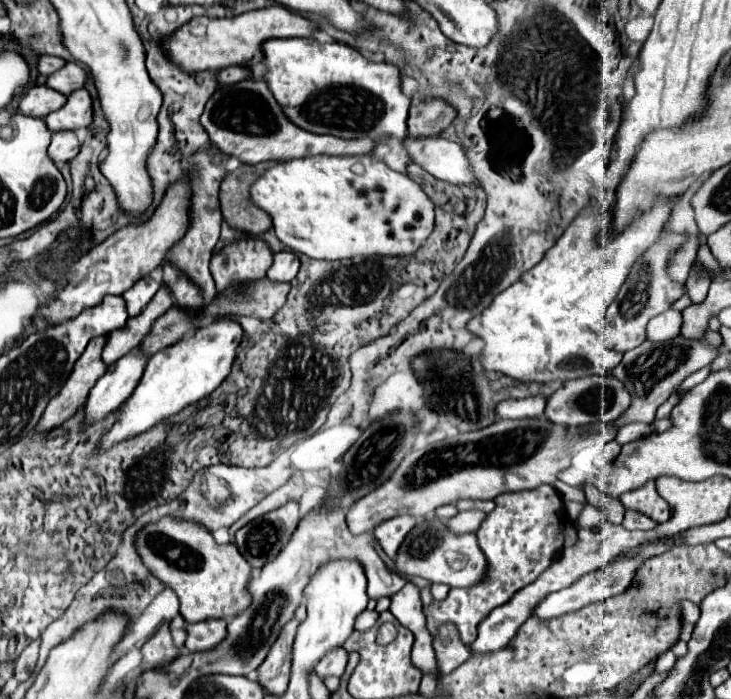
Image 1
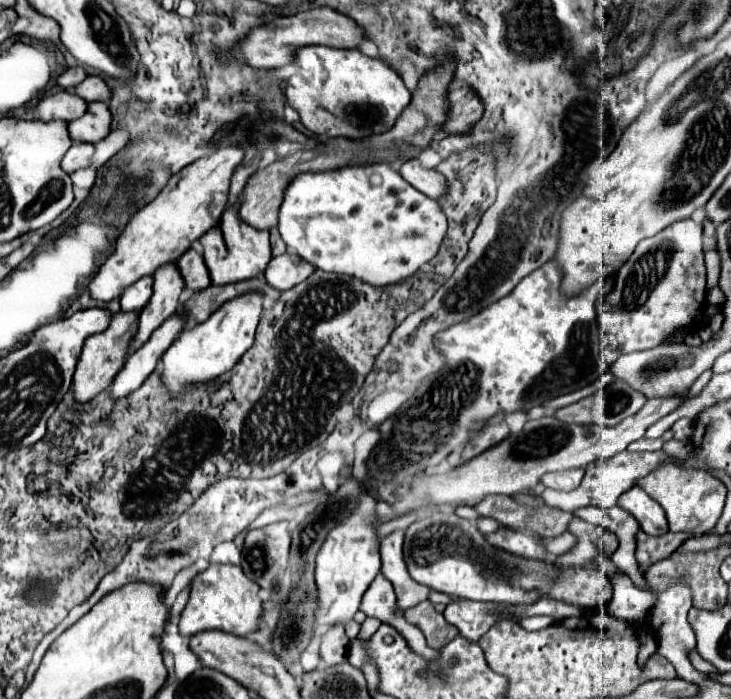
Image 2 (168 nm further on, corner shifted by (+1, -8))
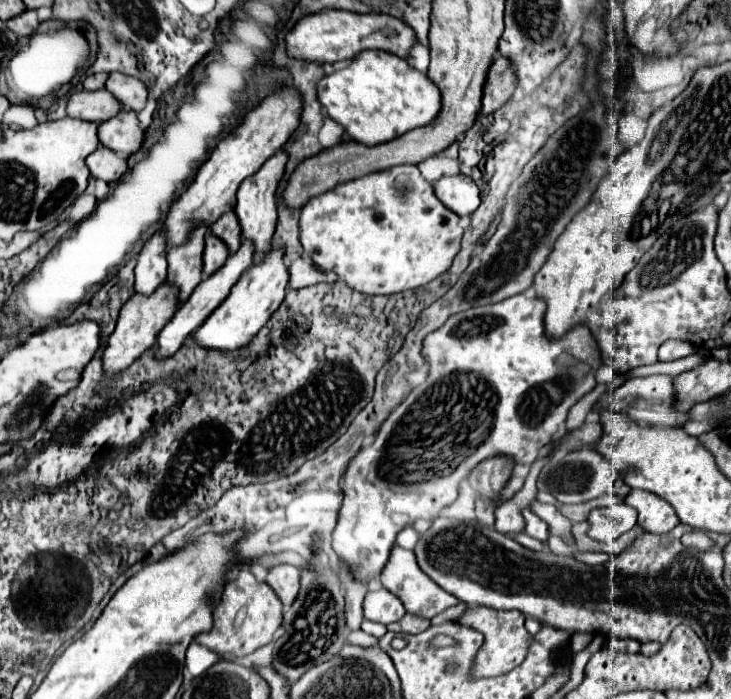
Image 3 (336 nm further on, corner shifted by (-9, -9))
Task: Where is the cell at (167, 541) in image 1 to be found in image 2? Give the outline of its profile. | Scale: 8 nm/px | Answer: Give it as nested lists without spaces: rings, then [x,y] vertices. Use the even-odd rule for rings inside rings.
[[[210,564],[204,572],[192,578],[190,600],[180,616],[178,628],[182,636],[194,636],[204,630],[222,630],[234,636],[246,638],[258,630],[262,618],[262,600],[258,596],[260,586],[252,582],[240,566]]]

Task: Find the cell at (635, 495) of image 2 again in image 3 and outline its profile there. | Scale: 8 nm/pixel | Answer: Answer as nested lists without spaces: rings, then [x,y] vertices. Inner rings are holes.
[[[632,489],[624,499],[624,503],[628,503],[638,511],[638,525],[644,531],[668,533],[680,523],[680,519],[676,517],[676,511],[662,497],[654,493]]]

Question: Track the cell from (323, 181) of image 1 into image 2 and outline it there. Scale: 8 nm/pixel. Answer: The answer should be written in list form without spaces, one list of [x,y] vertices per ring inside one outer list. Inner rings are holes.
[[[372,164],[296,176],[284,194],[278,228],[288,250],[320,270],[354,276],[370,286],[390,286],[410,278],[420,266],[438,254],[448,222],[438,202],[418,192],[394,168],[390,168],[390,164]],[[372,174],[382,176],[382,182],[370,184]]]

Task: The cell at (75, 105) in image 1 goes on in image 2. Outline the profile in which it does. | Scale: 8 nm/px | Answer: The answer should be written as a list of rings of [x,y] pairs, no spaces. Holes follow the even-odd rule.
[[[90,102],[88,112],[84,118],[74,120],[68,124],[70,138],[74,142],[100,142],[110,134],[110,124],[112,124],[112,114],[108,110],[106,102]]]

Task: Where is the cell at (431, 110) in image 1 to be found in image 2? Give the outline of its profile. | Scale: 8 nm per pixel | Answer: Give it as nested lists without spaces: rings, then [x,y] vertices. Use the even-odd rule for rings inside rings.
[[[456,82],[450,86],[450,116],[444,124],[444,132],[448,134],[466,134],[484,114],[484,104],[478,94],[464,82]]]

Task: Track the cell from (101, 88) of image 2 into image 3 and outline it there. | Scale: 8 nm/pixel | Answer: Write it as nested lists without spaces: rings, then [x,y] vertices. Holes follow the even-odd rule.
[[[110,73],[106,85],[106,91],[112,91],[112,95],[120,101],[120,105],[124,109],[132,109],[132,111],[140,111],[146,105],[146,85],[140,83],[140,79],[124,75],[124,73]]]

